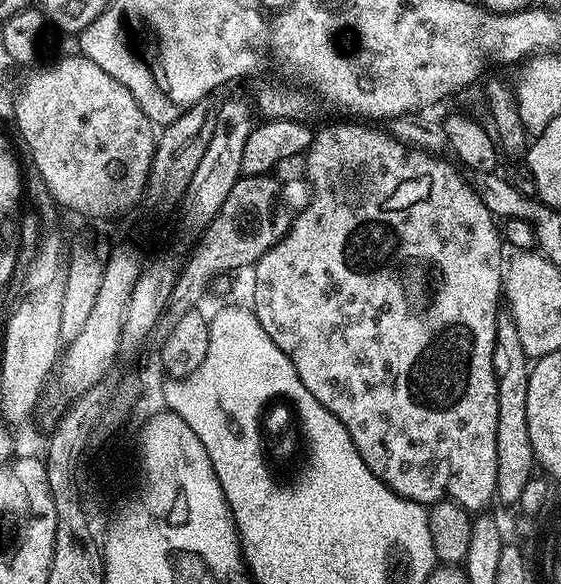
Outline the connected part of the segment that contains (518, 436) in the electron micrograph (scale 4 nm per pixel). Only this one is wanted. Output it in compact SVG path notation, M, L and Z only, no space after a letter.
M503 312L495 323L493 354L494 376L497 378L497 486L496 499L516 505L521 490L532 480L537 461L529 441L528 402L530 359L525 354L516 322L510 313Z

